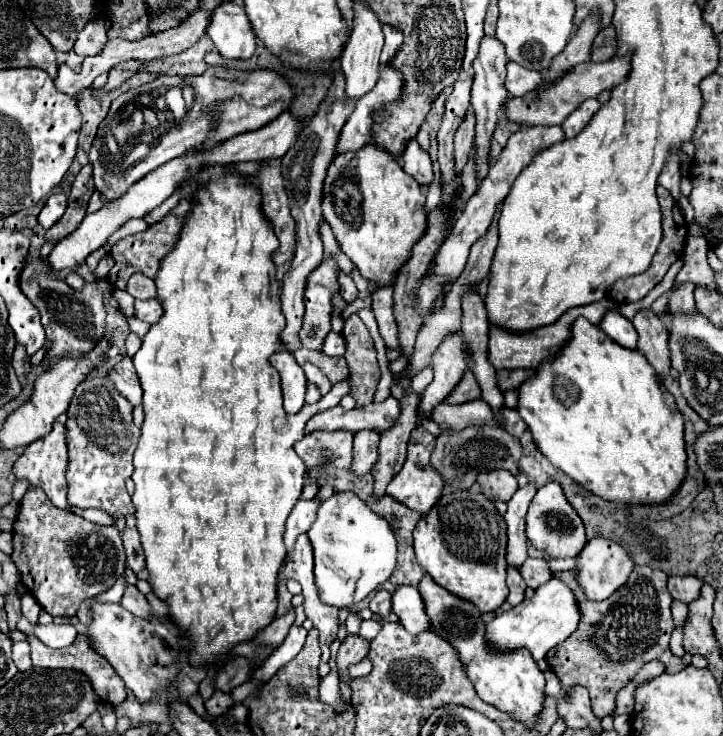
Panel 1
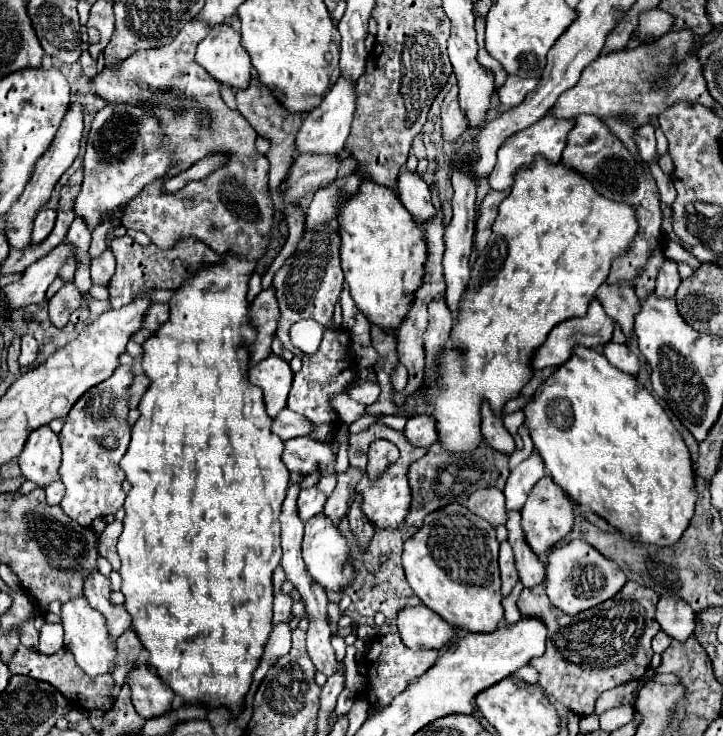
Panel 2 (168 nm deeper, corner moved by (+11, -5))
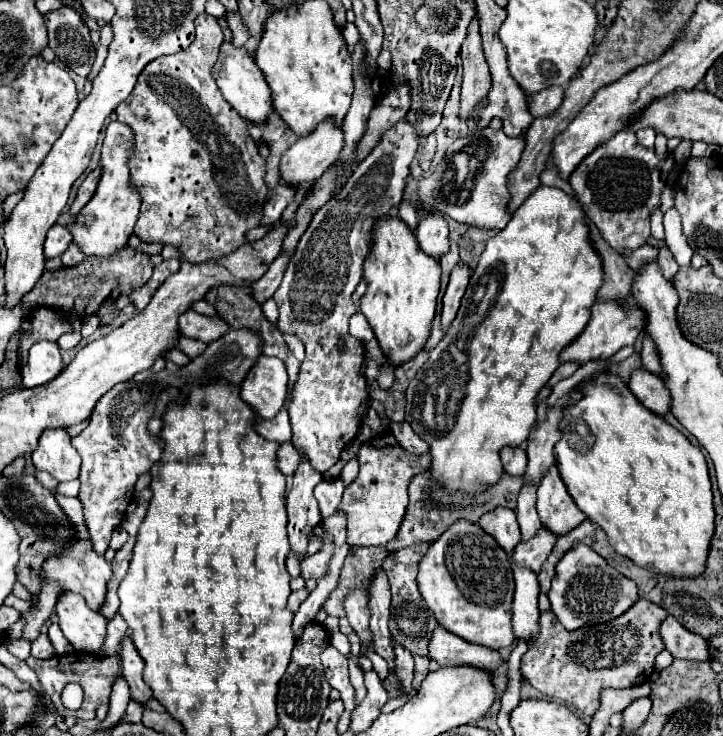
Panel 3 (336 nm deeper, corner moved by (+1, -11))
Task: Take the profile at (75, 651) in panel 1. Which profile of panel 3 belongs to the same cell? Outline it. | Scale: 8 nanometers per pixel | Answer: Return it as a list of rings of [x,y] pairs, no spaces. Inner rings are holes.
[[[71,652],[71,654],[63,654],[63,656],[53,656],[53,658],[47,658],[47,660],[39,660],[39,658],[33,658],[29,656],[25,660],[25,664],[35,670],[47,698],[55,704],[55,708],[59,710],[61,716],[75,716],[79,720],[91,720],[95,718],[95,710],[97,706],[101,704],[107,704],[109,702],[109,692],[111,692],[111,684],[113,680],[119,676],[119,660],[117,656],[95,656],[95,654],[87,654],[87,652]],[[69,682],[77,682],[83,692],[85,692],[85,698],[83,698],[83,706],[79,710],[67,710],[61,702],[61,692],[63,688],[69,684]]]

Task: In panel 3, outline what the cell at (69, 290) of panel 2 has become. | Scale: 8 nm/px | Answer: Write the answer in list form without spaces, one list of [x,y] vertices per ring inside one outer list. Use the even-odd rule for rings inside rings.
[[[67,332],[67,334],[63,334],[63,336],[57,340],[57,344],[59,344],[61,348],[69,350],[69,348],[77,346],[79,340],[81,340],[81,334],[79,334],[79,332]]]

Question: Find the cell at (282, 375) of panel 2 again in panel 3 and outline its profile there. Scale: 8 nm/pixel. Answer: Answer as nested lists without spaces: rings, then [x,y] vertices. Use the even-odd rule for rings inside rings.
[[[261,356],[241,384],[241,398],[251,404],[261,418],[277,416],[279,408],[283,408],[287,402],[287,394],[287,366],[279,358]]]

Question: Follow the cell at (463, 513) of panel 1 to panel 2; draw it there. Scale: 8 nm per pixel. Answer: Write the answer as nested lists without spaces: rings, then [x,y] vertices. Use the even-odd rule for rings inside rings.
[[[449,504],[429,514],[429,518],[425,518],[425,524],[417,530],[417,534],[413,534],[413,538],[405,542],[403,568],[409,586],[427,608],[435,610],[445,622],[449,622],[455,628],[487,634],[497,630],[497,624],[503,618],[503,606],[501,606],[503,596],[501,596],[497,552],[499,552],[499,542],[495,538],[495,528],[483,518],[471,514],[461,504]]]

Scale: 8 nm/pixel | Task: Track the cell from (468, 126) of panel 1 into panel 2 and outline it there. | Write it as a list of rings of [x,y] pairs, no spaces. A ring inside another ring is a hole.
[[[457,84],[447,92],[443,106],[441,106],[441,122],[443,122],[443,138],[449,142],[455,142],[461,132],[467,130],[467,118],[463,114],[463,110],[459,108],[459,100],[457,100]]]

